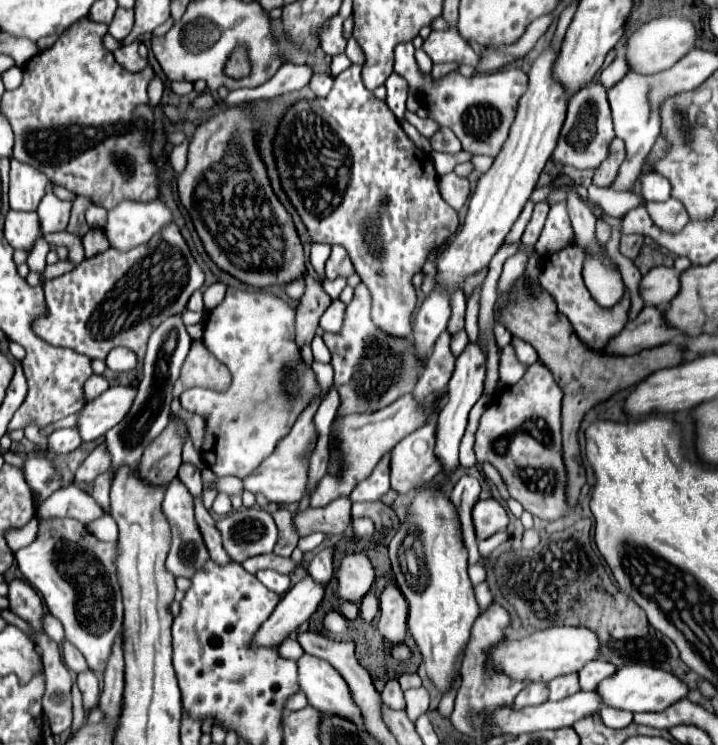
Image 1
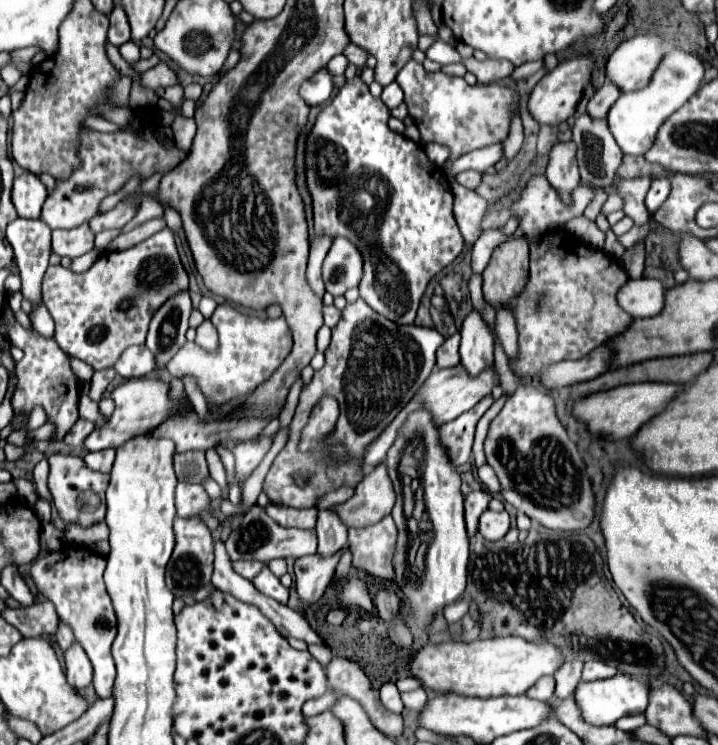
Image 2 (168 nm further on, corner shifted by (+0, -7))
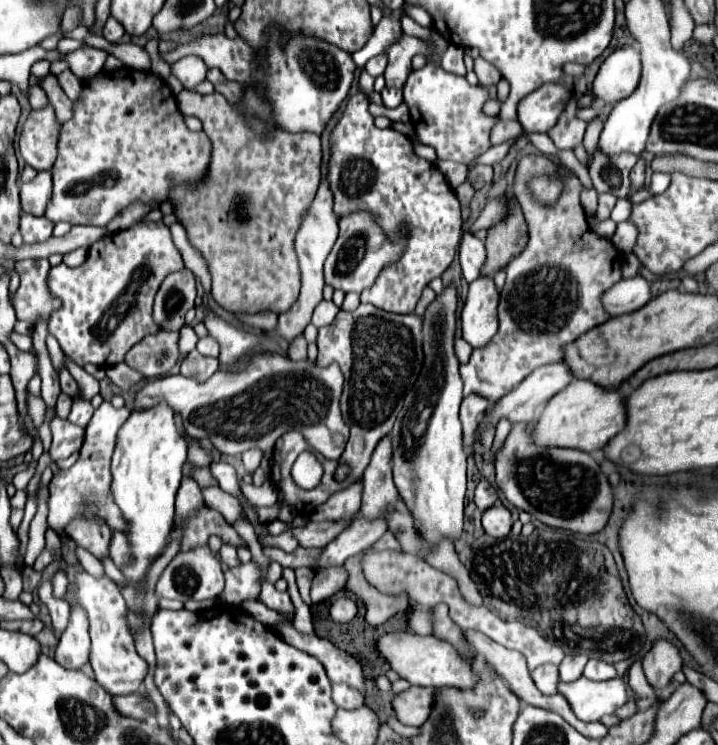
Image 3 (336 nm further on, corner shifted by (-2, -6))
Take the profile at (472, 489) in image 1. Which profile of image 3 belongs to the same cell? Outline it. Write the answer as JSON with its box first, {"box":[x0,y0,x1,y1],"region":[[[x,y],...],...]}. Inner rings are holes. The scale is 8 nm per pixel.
{"box":[475,479,499,511],"region":[[[481,479],[477,489],[475,489],[475,505],[485,511],[491,505],[495,505],[495,501],[499,499],[499,493],[495,491],[495,487],[491,487],[491,483],[487,479]]]}

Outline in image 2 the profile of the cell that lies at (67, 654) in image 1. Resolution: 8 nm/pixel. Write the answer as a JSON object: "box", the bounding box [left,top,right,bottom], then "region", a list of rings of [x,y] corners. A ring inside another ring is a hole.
{"box":[55,624,73,652],"region":[[[59,624],[59,632],[55,634],[55,640],[59,644],[59,648],[65,652],[69,650],[69,646],[73,644],[73,636],[71,636],[71,630],[65,626],[65,624]]]}

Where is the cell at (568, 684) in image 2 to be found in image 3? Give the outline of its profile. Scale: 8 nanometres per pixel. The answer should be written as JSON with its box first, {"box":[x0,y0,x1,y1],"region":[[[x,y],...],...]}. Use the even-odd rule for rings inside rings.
{"box":[559,655,587,681],"region":[[[567,655],[559,665],[561,681],[575,681],[583,675],[583,667],[587,663],[585,655]]]}

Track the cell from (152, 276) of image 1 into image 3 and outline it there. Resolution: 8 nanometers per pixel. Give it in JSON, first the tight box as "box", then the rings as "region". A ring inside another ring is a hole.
{"box":[47,221,181,367],"region":[[[139,221],[129,229],[107,233],[89,247],[83,265],[51,267],[47,283],[51,293],[61,297],[63,307],[53,311],[49,333],[77,365],[93,363],[97,367],[113,367],[143,337],[159,333],[159,325],[151,315],[153,299],[165,275],[181,267],[181,253],[173,245],[171,231],[163,221]]]}

